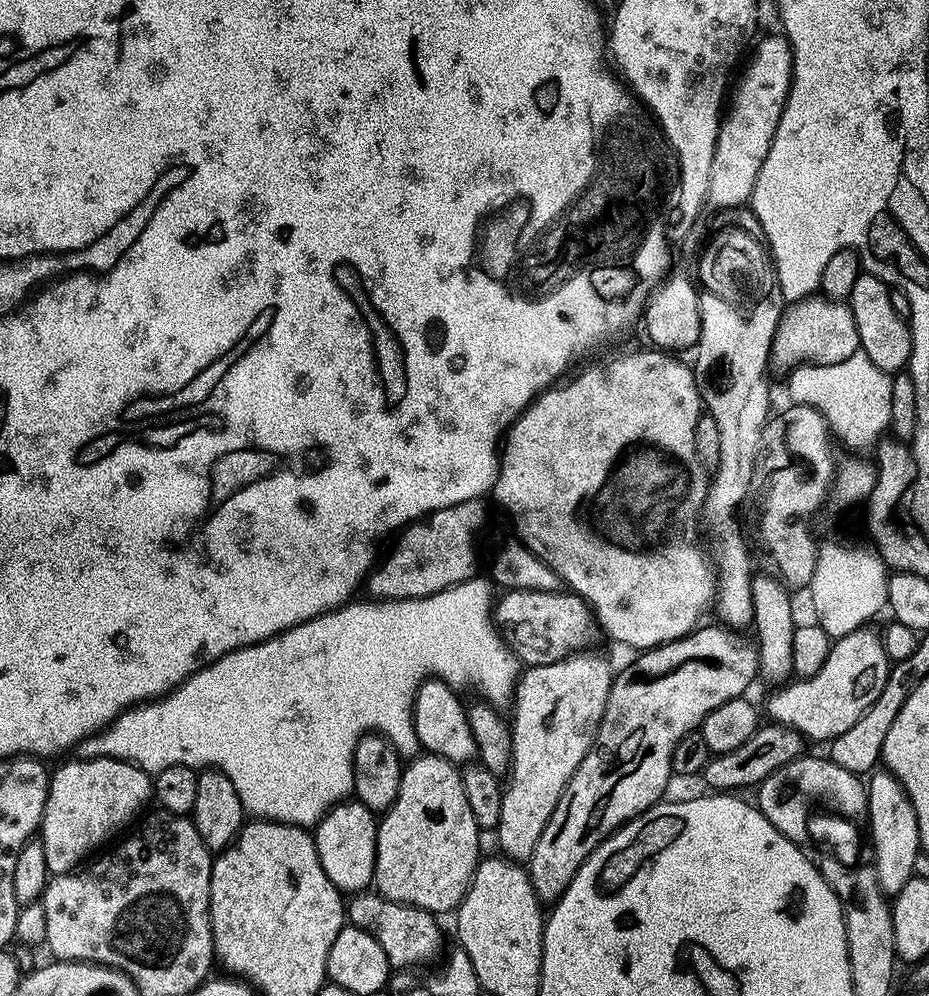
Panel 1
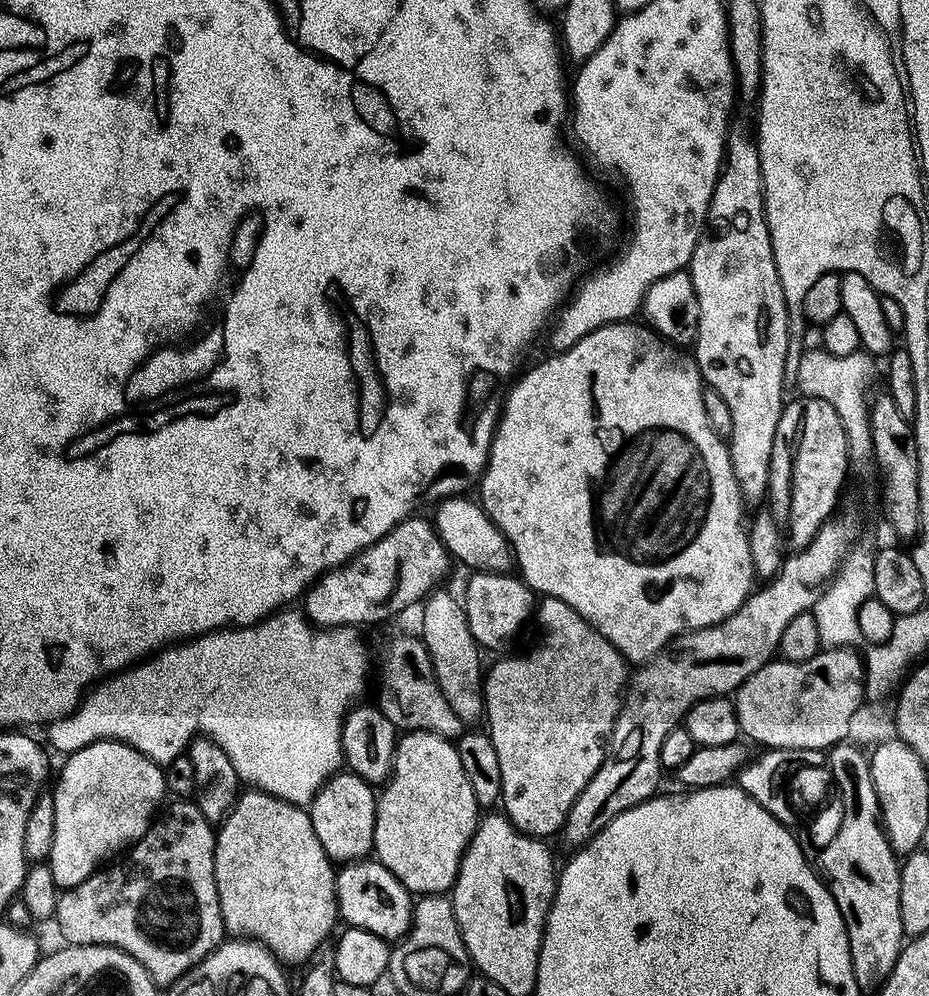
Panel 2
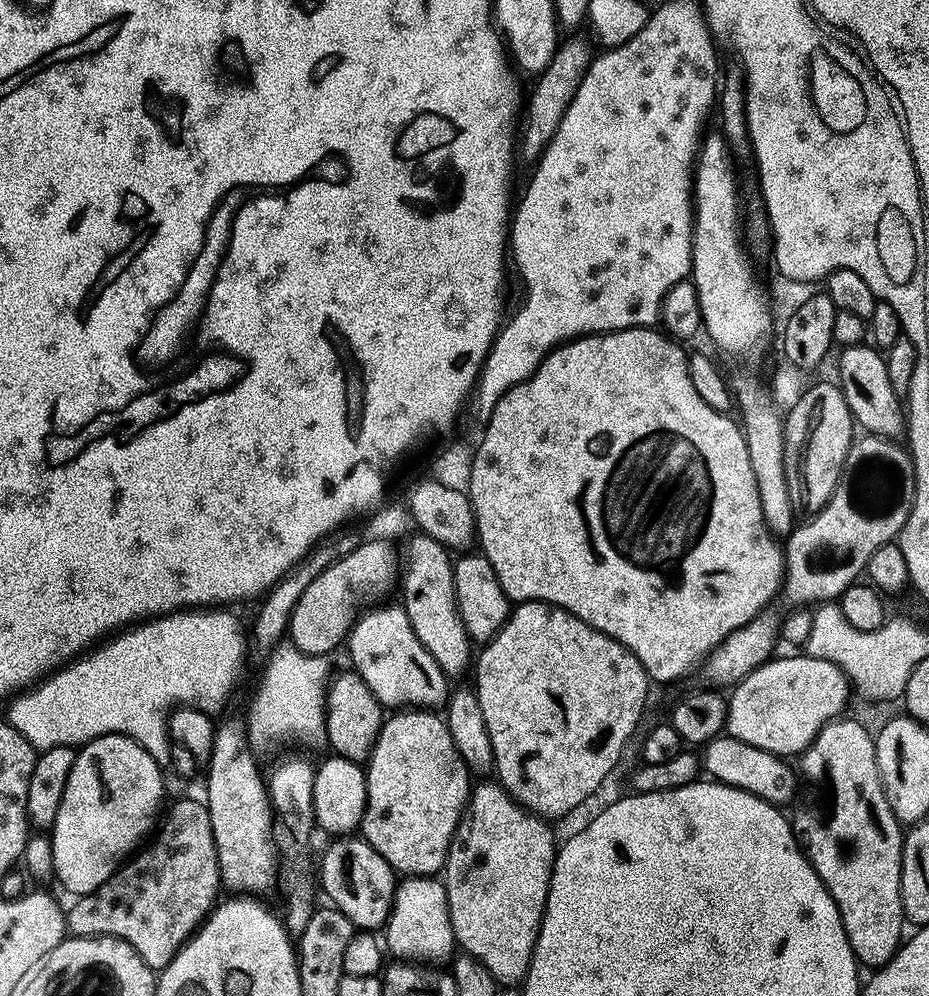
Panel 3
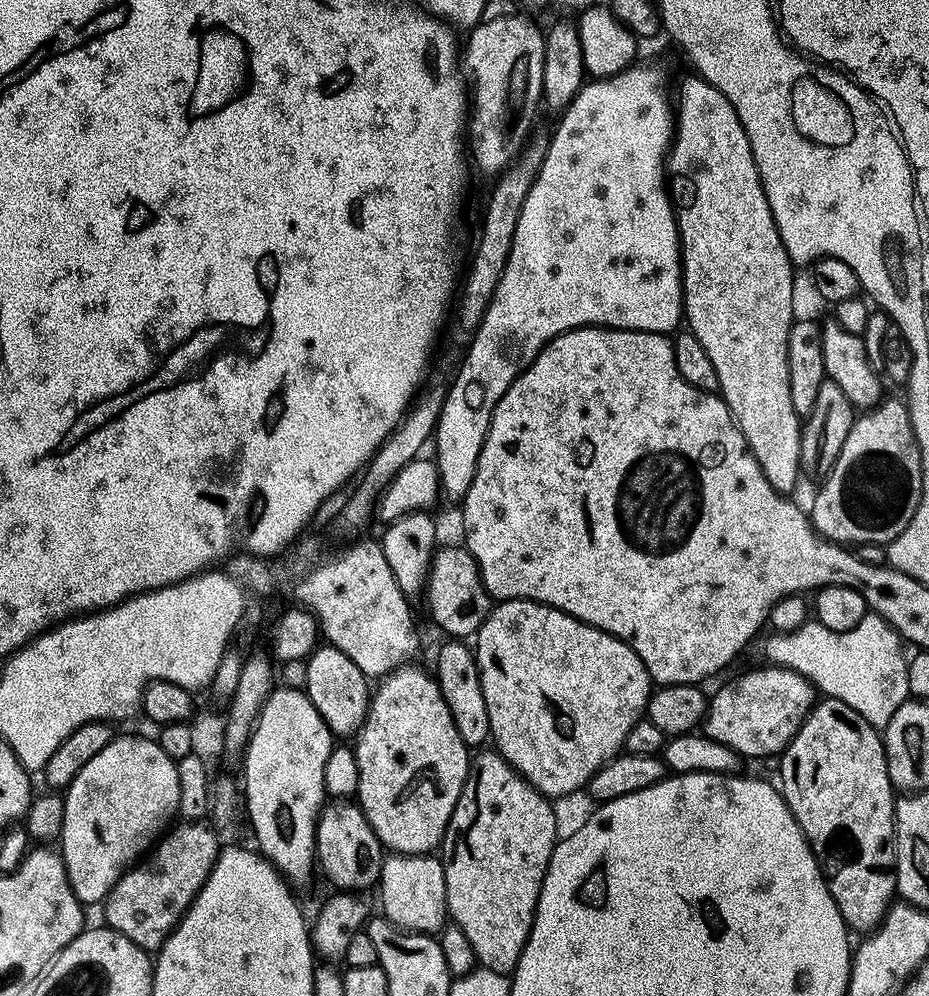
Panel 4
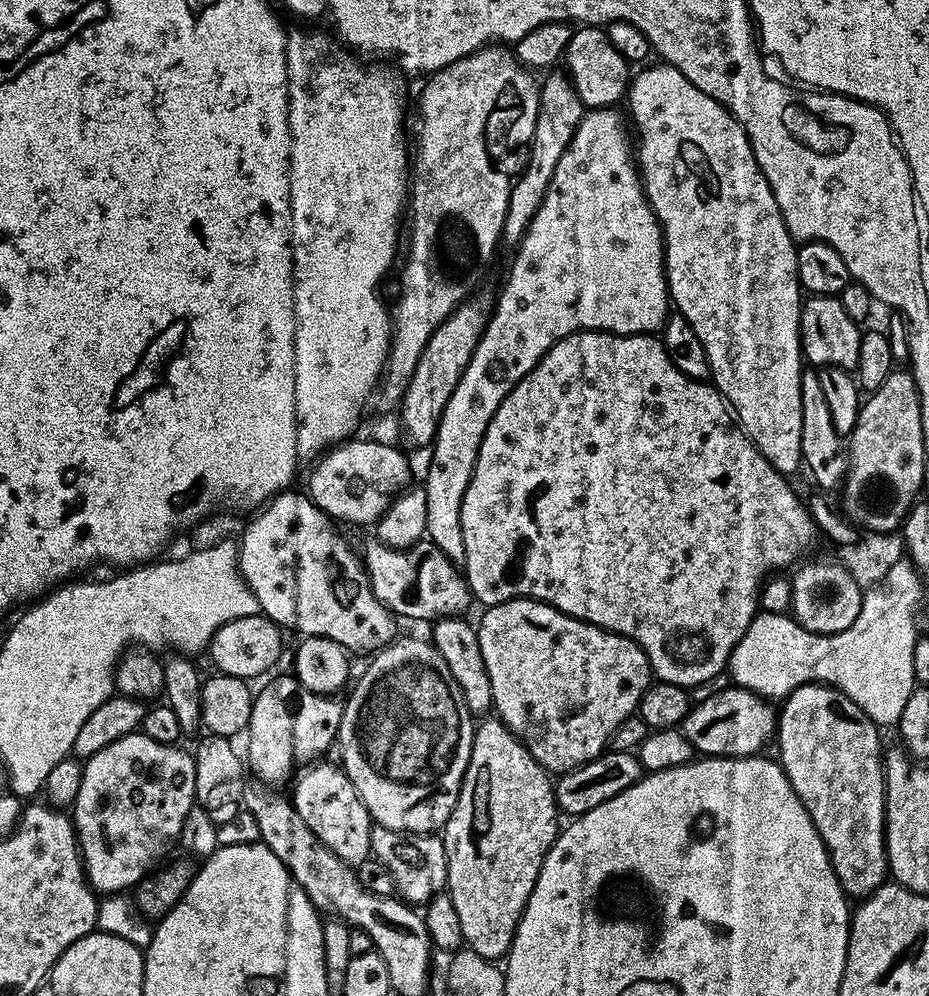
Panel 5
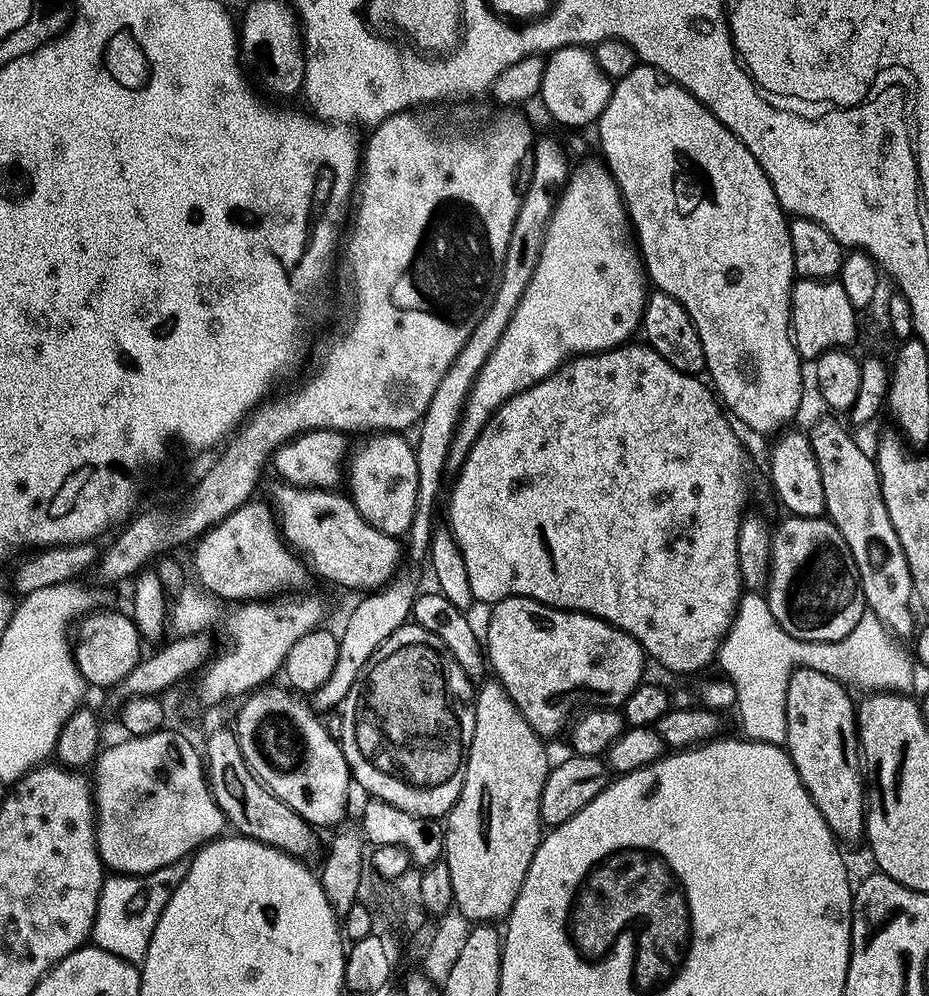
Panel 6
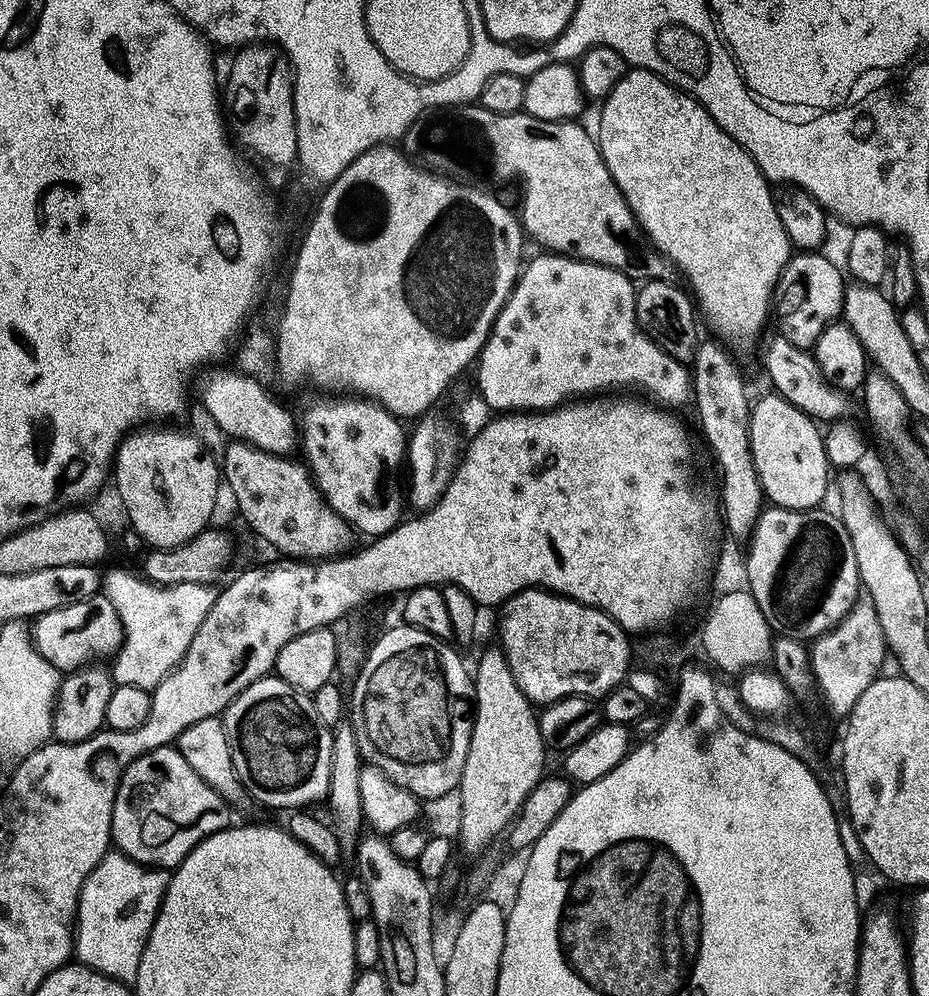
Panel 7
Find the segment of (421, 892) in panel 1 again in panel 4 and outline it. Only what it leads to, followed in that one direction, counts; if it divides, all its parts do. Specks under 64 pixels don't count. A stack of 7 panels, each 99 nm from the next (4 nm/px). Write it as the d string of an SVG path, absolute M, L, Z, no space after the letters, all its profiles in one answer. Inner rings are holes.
M416 666L398 668L383 677L377 683L380 684L377 688L375 685L368 702L368 716L354 740L354 751L356 753L357 768L360 771L358 807L364 812L364 817L370 822L374 834L380 839L380 843L384 845L385 849L391 850L393 853L405 856L423 856L435 853L441 847L444 833L448 830L448 823L454 814L456 803L464 789L464 783L468 781L470 748L469 745L465 744L462 734L458 734L458 726L454 726L454 714L450 714L450 706L446 706L444 695L440 692L435 675L431 671L423 672L420 668L412 667Z

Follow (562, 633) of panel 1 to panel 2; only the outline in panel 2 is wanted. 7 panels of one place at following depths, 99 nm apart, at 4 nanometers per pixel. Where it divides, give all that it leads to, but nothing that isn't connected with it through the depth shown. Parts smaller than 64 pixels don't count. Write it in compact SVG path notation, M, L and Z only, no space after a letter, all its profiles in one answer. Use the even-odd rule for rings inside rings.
M472 572L469 575L468 585L464 588L464 596L462 595L462 603L464 613L468 619L470 626L470 634L476 639L481 649L500 648L507 640L512 640L524 628L524 623L534 616L534 593L519 575L505 574L502 572Z

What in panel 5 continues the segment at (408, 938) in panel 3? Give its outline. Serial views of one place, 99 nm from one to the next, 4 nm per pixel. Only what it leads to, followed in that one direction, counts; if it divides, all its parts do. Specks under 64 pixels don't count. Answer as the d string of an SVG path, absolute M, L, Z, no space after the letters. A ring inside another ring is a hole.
M376 826L372 829L372 856L392 872L395 891L413 906L427 905L433 896L445 891L448 882L448 855L439 835L430 832L399 832Z

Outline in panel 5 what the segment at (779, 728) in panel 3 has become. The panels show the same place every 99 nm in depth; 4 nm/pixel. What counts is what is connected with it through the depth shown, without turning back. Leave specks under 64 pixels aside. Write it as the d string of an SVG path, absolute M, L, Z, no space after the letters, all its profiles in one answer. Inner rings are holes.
M729 687L708 697L702 704L695 703L680 725L684 737L701 755L727 759L757 755L770 736L775 735L778 718L771 708L773 705L746 688Z

